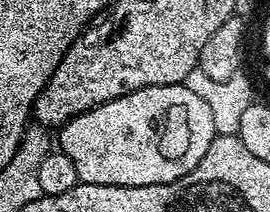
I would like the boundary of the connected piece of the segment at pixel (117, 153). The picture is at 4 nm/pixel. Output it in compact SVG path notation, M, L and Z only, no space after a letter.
M180 84L141 88L79 114L58 131L57 146L62 154L73 160L73 168L77 168L80 182L106 186L144 186L169 184L171 180L181 180L181 176L193 172L195 163L203 159L215 136L213 112L209 112L197 92Z

